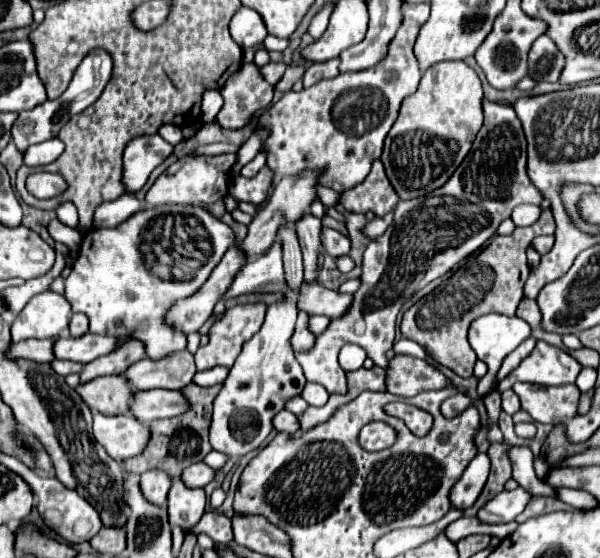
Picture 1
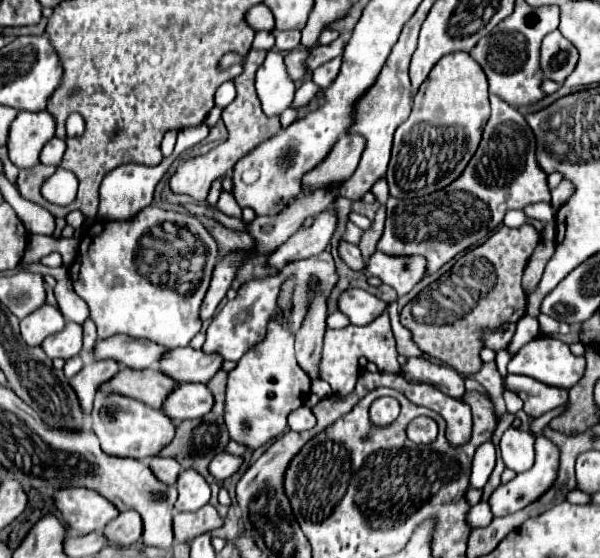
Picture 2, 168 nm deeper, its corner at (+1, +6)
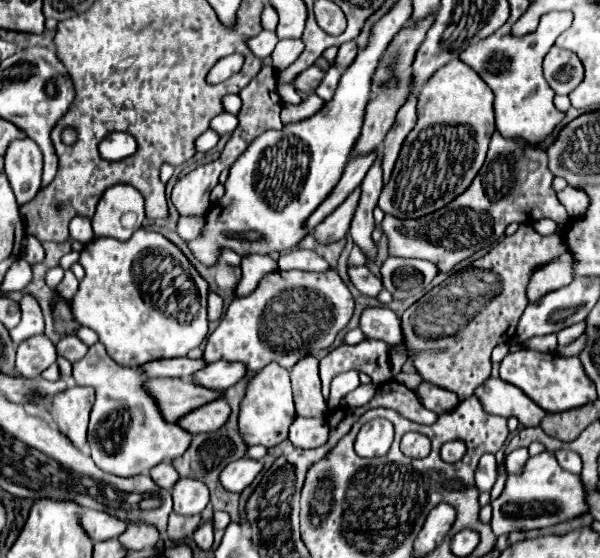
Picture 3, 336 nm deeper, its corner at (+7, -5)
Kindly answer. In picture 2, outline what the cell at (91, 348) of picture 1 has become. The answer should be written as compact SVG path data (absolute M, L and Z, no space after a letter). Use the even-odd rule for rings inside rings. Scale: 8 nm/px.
M112 336L108 340L98 340L94 348L94 360L116 360L122 366L128 368L154 368L162 360L162 356L168 352L168 348L148 342L148 340L136 340L130 336Z

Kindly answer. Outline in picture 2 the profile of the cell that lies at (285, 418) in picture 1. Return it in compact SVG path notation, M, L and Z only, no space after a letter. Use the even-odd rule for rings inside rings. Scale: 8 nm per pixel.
M302 406L298 410L294 410L290 416L288 416L288 426L290 430L294 432L304 432L304 430L310 430L316 426L316 416L312 412L310 406Z

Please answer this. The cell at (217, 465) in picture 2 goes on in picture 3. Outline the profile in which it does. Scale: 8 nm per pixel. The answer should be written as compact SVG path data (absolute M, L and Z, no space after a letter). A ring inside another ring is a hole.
M238 459L228 463L220 473L220 483L224 489L240 493L244 487L248 487L256 475L262 471L262 463L254 459Z

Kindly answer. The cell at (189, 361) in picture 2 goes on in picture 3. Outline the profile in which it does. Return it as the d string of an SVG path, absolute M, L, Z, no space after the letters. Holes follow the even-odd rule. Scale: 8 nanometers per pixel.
M214 361L214 363L206 363L200 371L196 371L192 381L212 391L224 391L224 387L230 387L232 383L240 381L244 373L246 373L246 367L242 363Z

